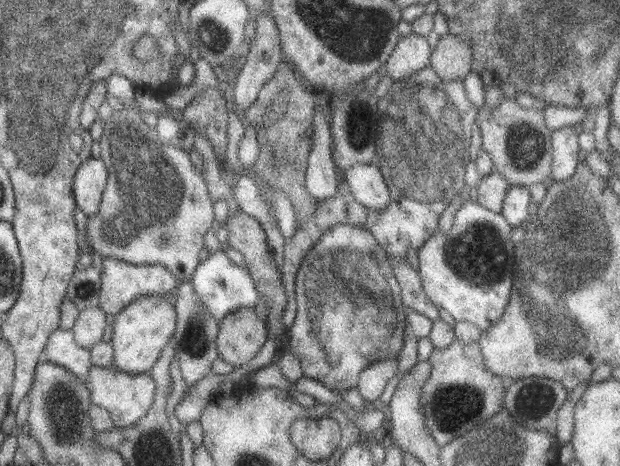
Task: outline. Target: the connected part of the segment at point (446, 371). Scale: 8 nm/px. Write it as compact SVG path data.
M454 338L448 346L442 349L433 347L427 360L430 362L430 373L428 379L422 383L418 401L420 401L420 409L422 409L422 417L424 417L424 426L427 427L430 436L439 447L462 436L468 432L471 426L476 426L484 420L492 418L502 407L505 391L502 387L502 380L498 376L493 376L484 367L477 341L463 344Z

